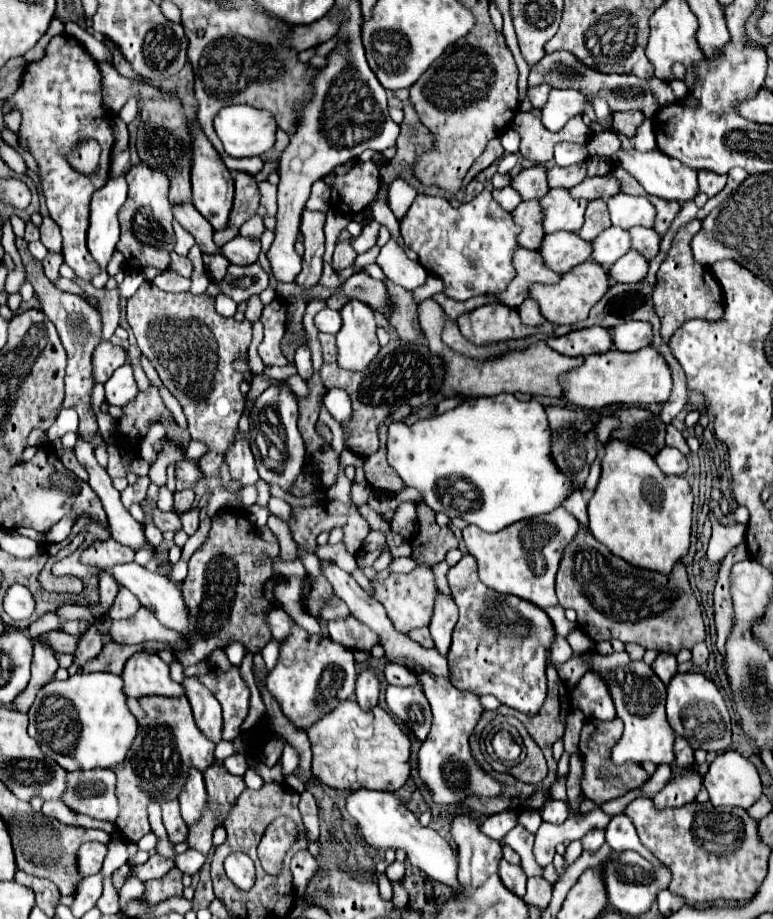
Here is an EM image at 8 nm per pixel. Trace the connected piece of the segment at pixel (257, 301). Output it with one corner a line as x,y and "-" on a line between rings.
255,294
255,296
251,296
251,300
247,300
245,318
247,318
249,322
255,322
255,320
261,318
261,312
263,312
263,302
261,302
261,298

